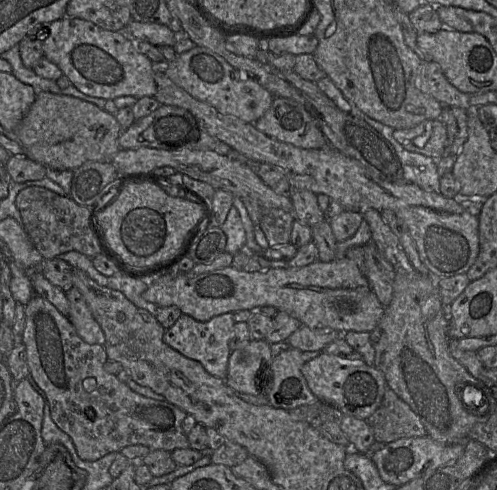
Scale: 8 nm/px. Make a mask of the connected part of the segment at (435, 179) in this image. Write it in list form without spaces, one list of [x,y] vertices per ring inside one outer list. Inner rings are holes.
[[[353,108],[352,112],[349,113],[365,120],[391,143],[401,162],[404,180],[414,183],[426,191],[439,191],[440,176],[436,159],[406,150],[393,137],[393,128],[370,118],[363,112]]]

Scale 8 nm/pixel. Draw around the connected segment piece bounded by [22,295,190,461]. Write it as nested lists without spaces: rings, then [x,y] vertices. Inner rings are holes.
[[[39,295],[25,305],[25,328],[22,343],[26,348],[30,376],[45,393],[50,413],[56,425],[67,433],[85,460],[96,461],[111,452],[119,452],[130,445],[144,445],[152,450],[187,449],[190,447],[182,424],[187,416],[179,407],[167,400],[155,400],[133,391],[117,375],[108,373],[104,364],[108,360],[104,346],[88,344],[80,338],[68,317]]]

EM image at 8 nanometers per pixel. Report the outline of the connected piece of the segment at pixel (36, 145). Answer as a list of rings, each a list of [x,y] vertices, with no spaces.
[[[50,92],[37,94],[35,101],[15,130],[15,134],[21,141],[26,157],[42,164],[46,168],[59,171],[74,170],[88,161],[111,162],[120,150],[118,140],[121,133],[122,128],[115,115],[82,99]]]

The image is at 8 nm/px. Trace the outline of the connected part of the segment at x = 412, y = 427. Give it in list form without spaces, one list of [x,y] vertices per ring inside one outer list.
[[[388,386],[380,406],[366,421],[376,443],[386,444],[400,438],[427,435],[419,417]]]

